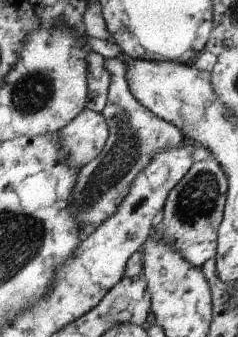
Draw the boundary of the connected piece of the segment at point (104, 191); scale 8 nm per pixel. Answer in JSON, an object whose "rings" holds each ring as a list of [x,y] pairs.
{"rings":[[[123,57],[107,60],[107,68],[111,71],[112,83],[109,89],[108,103],[102,112],[110,126],[110,137],[99,156],[93,157],[91,163],[81,168],[75,201],[73,206],[79,207],[79,217],[83,217],[83,229],[89,235],[95,232],[109,217],[115,216],[134,185],[135,177],[154,161],[159,153],[181,147],[187,141],[179,127],[153,114],[143,106],[131,92],[127,82],[126,60]]]}

